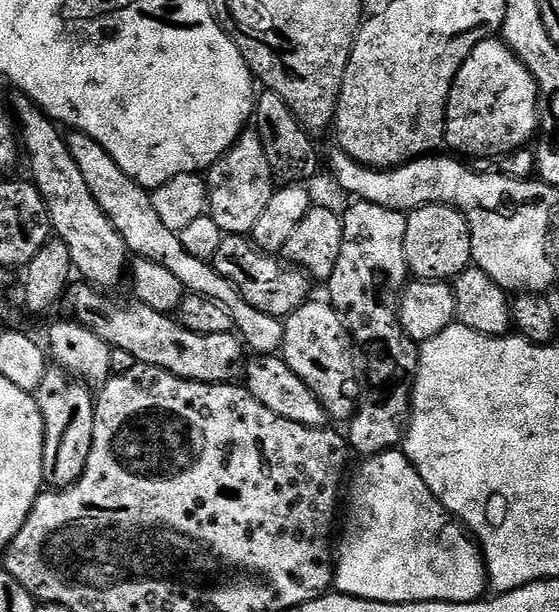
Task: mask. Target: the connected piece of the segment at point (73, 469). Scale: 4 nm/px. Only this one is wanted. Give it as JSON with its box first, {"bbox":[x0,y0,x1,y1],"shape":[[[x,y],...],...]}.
{"bbox":[36,367,96,490],"shape":[[[57,367],[47,368],[44,379],[36,391],[36,396],[40,415],[44,419],[44,475],[42,479],[51,490],[66,489],[77,483],[80,475],[84,475],[88,451],[92,451],[96,397],[77,377],[72,377],[66,370]]]}

